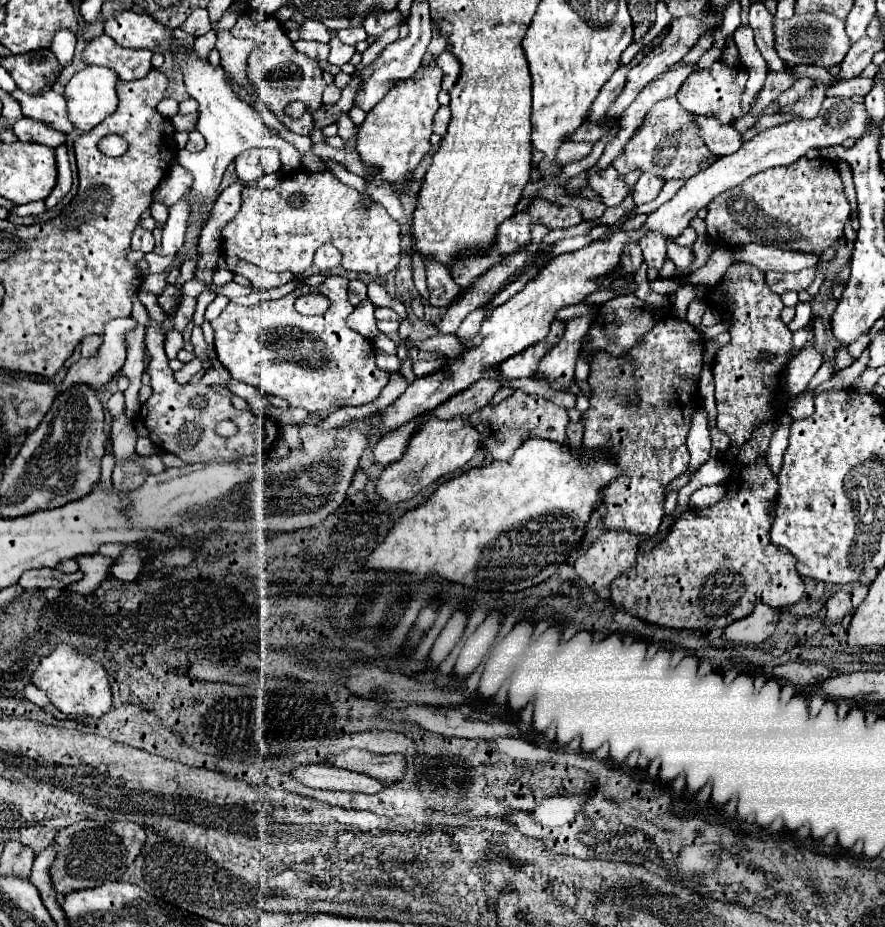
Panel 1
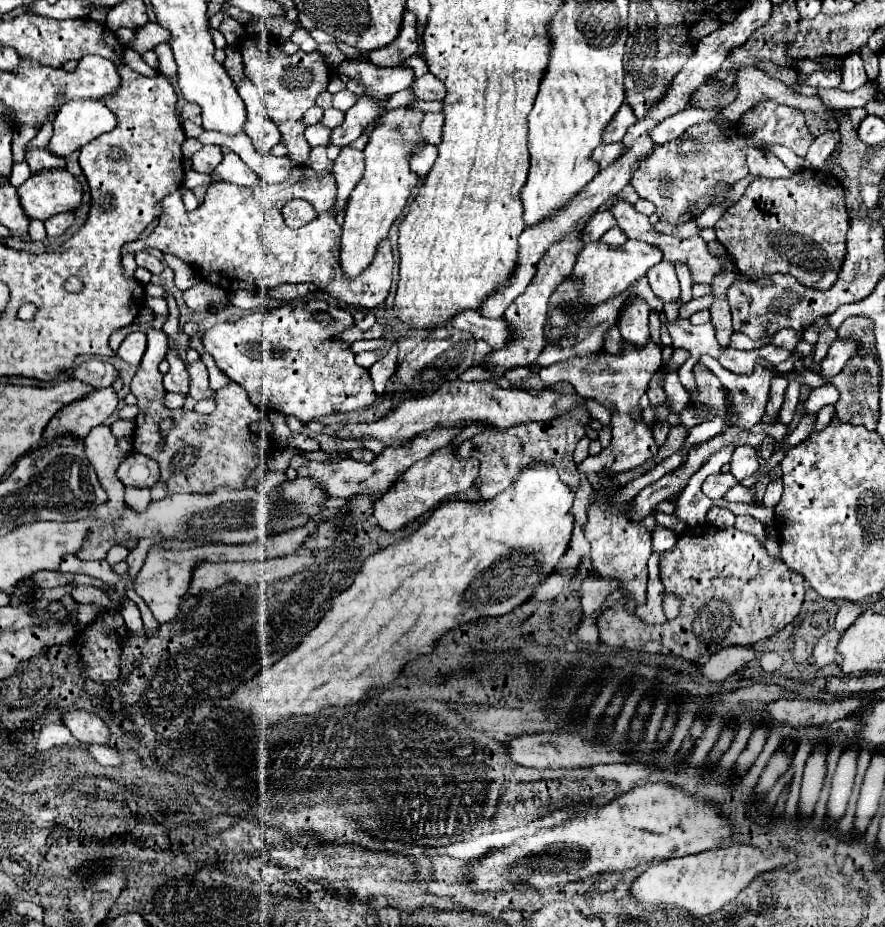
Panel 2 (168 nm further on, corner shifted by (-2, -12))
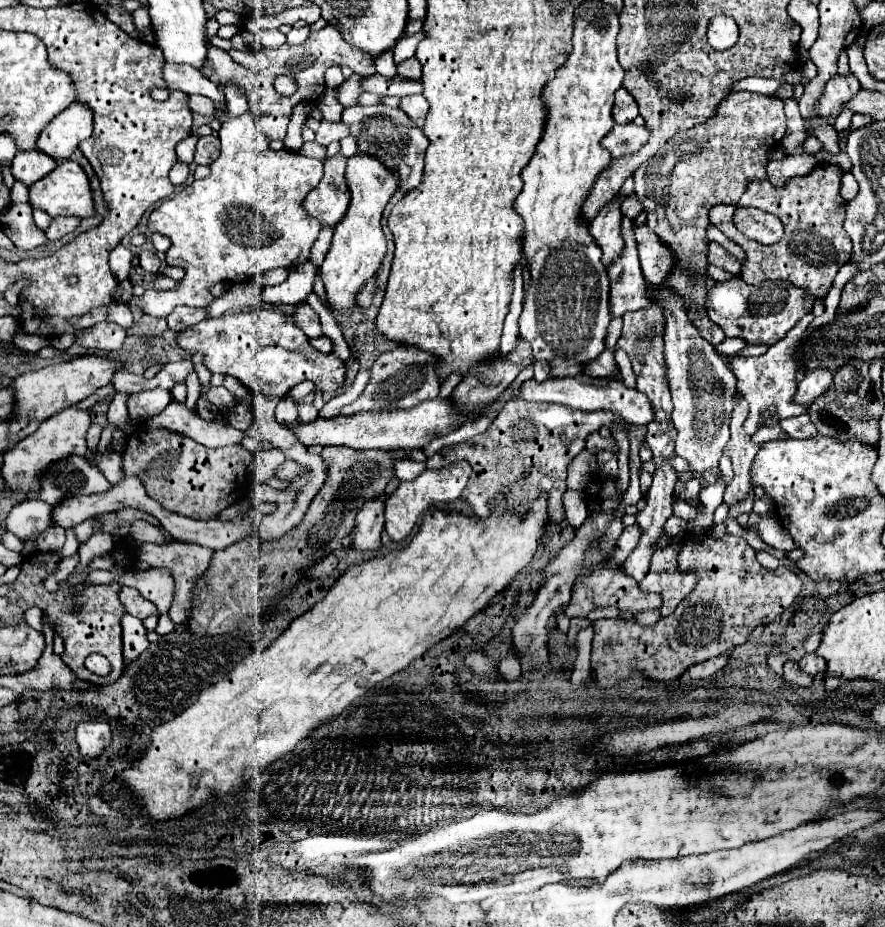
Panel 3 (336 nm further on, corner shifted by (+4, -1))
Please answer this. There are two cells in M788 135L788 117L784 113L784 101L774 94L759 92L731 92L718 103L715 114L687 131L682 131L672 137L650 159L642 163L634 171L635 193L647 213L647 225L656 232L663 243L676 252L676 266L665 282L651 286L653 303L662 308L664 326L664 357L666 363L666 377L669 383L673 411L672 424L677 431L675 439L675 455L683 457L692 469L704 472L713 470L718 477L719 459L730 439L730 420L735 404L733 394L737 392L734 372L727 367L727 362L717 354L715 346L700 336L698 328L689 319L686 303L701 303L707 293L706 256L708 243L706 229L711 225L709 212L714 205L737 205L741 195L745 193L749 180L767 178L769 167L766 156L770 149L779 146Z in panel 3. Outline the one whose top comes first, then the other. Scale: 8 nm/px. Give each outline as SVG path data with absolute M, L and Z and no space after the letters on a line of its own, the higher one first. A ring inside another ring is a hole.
M731 92L718 103L715 114L687 131L682 131L672 137L650 159L642 163L634 171L635 193L647 213L647 225L656 232L663 243L676 252L676 266L665 284L674 288L685 303L701 303L707 293L706 256L708 243L706 229L711 225L709 212L714 205L737 205L741 195L745 193L749 180L767 178L769 167L766 156L770 149L779 146L788 135L788 117L784 113L784 101L774 94L759 92Z
M665 282L650 289L653 290L653 303L662 308L665 319L664 357L673 404L672 424L677 431L675 455L683 457L692 469L699 472L711 469L718 477L719 459L731 434L729 424L735 404L733 394L737 392L737 379L727 367L727 362L719 357L715 346L703 339L698 328L690 321L684 298Z

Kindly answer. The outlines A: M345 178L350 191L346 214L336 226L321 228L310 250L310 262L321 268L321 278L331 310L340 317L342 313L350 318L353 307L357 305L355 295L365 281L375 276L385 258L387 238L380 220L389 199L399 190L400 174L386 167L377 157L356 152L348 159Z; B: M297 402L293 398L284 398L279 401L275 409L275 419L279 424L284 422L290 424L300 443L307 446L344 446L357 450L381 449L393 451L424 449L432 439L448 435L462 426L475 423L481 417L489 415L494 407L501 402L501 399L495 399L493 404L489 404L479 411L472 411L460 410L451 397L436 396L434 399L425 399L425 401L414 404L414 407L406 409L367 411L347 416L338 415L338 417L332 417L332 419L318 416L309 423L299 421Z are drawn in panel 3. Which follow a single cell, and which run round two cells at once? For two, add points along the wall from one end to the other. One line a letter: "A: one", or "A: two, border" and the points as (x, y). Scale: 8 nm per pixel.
A: two, border (333, 226), (331, 243), (320, 264), (321, 267)
B: one

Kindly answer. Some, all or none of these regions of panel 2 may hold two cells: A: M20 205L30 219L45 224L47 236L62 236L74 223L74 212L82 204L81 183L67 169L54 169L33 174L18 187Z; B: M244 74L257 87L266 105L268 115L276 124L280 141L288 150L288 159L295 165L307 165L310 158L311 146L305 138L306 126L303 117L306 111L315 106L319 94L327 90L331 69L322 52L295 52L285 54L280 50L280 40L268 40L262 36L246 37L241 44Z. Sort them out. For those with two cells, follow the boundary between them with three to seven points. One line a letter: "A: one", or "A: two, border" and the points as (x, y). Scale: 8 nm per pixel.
A: two, border (73, 213), (71, 211), (56, 213), (44, 222)
B: one

